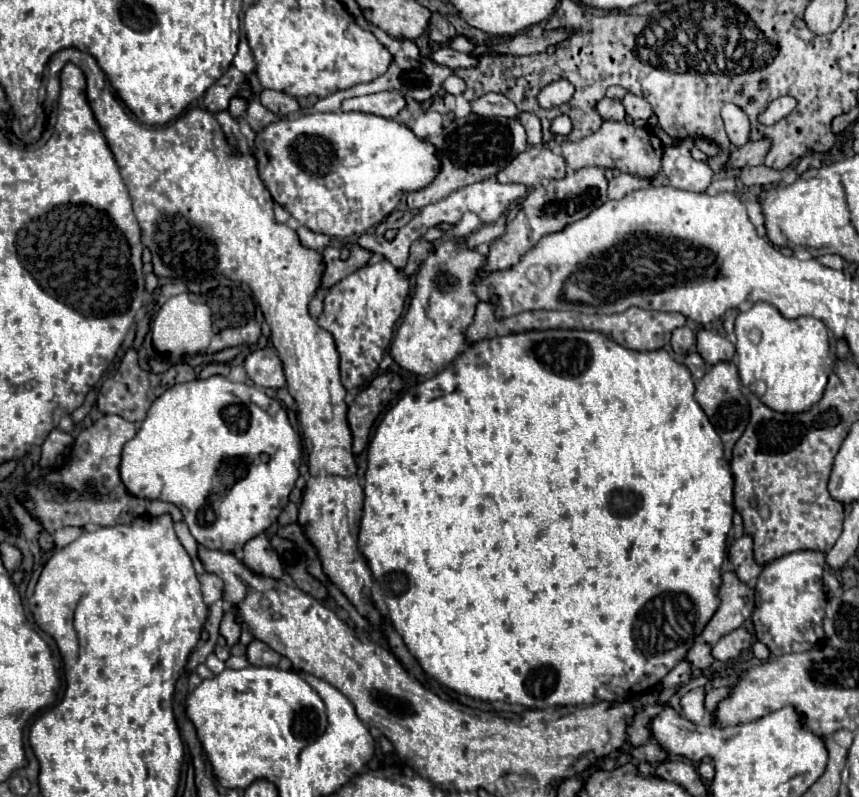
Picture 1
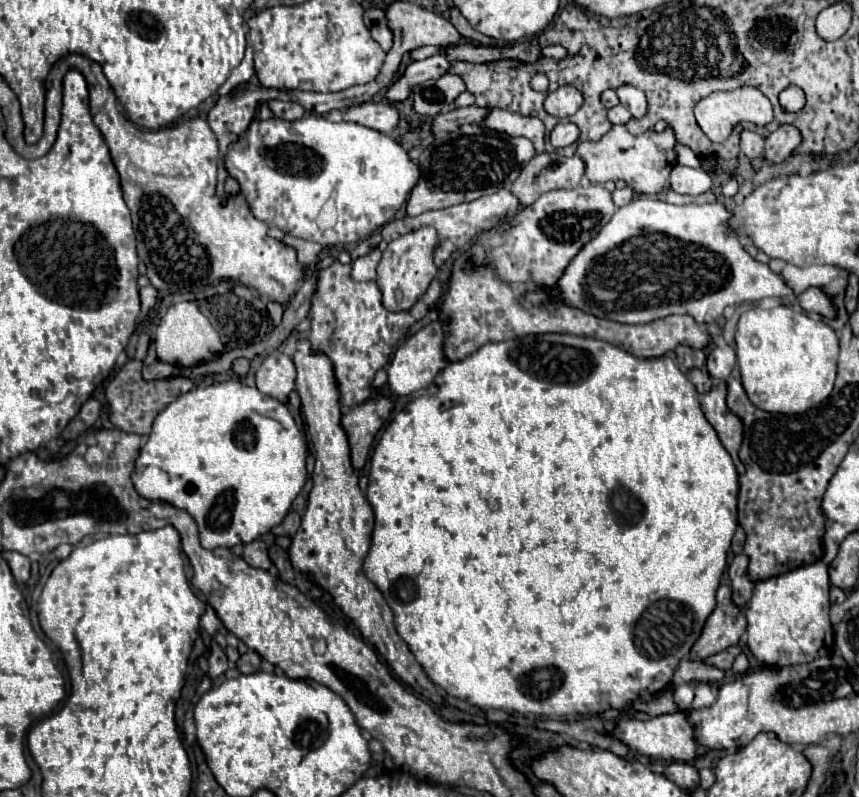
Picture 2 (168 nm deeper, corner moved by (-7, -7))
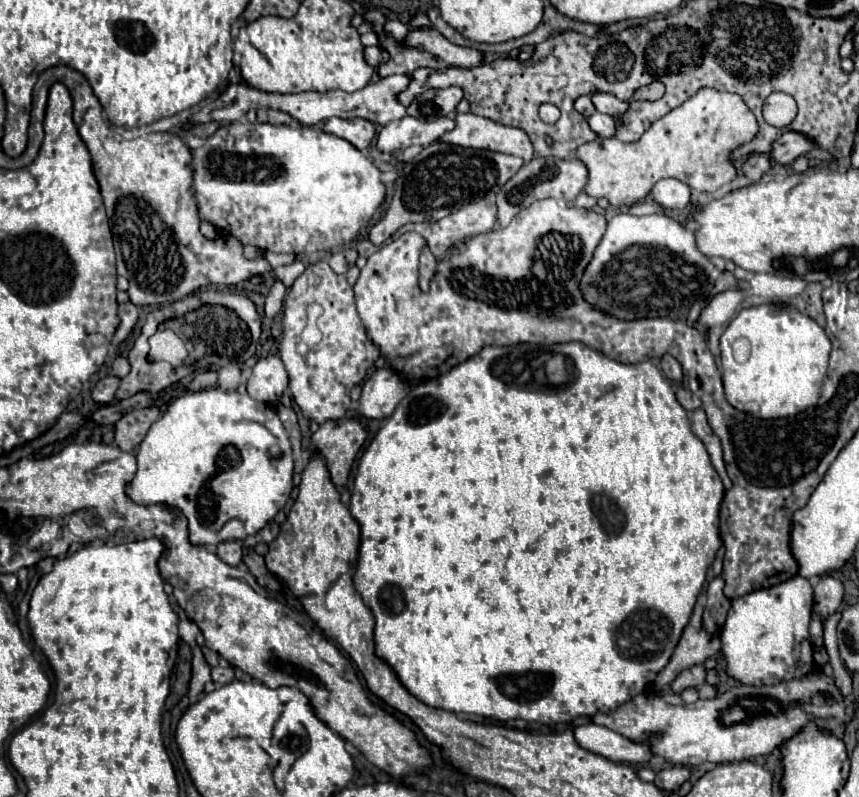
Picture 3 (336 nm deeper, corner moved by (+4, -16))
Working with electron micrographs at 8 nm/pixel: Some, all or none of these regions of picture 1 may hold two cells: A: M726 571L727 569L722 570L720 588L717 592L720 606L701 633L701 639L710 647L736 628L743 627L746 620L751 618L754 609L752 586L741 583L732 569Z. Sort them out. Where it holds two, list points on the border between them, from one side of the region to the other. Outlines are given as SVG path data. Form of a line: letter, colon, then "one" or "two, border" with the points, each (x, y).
A: one

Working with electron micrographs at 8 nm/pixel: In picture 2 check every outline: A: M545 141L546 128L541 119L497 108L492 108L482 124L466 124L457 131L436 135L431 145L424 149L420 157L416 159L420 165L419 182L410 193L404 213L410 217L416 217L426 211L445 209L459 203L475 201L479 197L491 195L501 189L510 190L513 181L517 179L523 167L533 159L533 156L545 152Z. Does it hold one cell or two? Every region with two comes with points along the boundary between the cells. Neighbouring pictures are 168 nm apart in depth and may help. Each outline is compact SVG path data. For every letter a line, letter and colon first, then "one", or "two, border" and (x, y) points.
A: two, border (481, 124), (500, 132), (506, 132), (512, 136), (525, 136), (532, 143), (536, 153)

